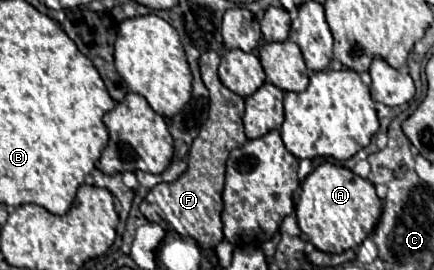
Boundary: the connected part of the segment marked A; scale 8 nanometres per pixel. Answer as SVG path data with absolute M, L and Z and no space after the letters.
M325 162L319 164L303 182L303 192L295 208L297 222L301 232L309 242L321 252L341 254L343 250L355 250L367 234L375 228L377 218L381 216L381 200L375 192L375 186L353 174L349 168Z

